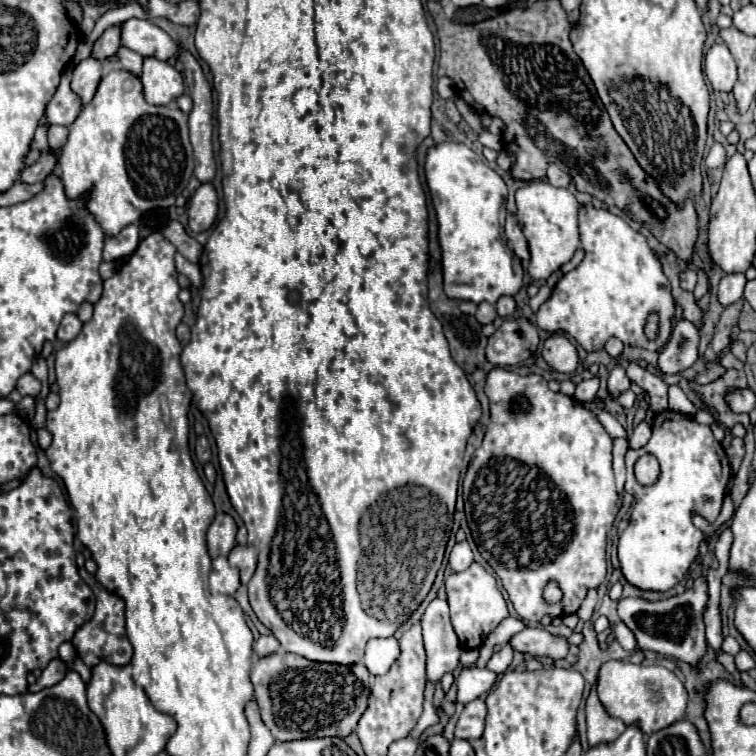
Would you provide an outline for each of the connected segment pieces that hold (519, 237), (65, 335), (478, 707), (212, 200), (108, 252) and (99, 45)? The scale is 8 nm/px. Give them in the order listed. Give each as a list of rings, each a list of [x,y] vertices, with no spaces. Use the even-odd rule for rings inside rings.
[[[508,215],[506,219],[506,239],[508,239],[508,245],[512,247],[514,255],[522,261],[522,263],[528,263],[530,259],[530,253],[528,253],[528,243],[526,243],[526,237],[524,233],[520,231],[518,227],[518,221],[516,221],[516,215]]]
[[[68,313],[68,315],[62,319],[60,327],[58,327],[58,339],[64,341],[64,343],[68,343],[68,341],[72,341],[72,339],[80,333],[80,329],[82,329],[82,321],[78,319],[78,315]]]
[[[478,697],[478,699],[470,701],[464,707],[464,711],[462,711],[462,715],[460,715],[458,723],[456,723],[456,733],[454,733],[456,739],[466,739],[466,741],[478,739],[482,735],[482,731],[484,731],[484,717],[486,717],[484,699]]]
[[[204,183],[198,187],[198,191],[194,193],[194,197],[190,201],[188,225],[194,233],[208,231],[212,227],[212,223],[216,221],[216,215],[218,215],[216,189],[212,187],[212,183]]]
[[[132,223],[120,231],[120,235],[110,237],[104,245],[104,261],[116,261],[120,257],[128,257],[138,247],[138,225]]]
[[[114,25],[102,33],[102,37],[94,43],[92,57],[104,61],[108,55],[114,55],[120,49],[120,25]]]

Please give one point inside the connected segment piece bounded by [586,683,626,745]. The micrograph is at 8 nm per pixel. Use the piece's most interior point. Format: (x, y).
(600, 727)

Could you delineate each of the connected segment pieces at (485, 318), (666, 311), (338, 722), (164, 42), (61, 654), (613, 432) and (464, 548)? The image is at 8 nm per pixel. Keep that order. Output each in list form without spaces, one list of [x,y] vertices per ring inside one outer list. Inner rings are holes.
[[[480,303],[480,305],[478,305],[478,311],[476,311],[476,319],[478,319],[482,325],[492,323],[492,321],[496,319],[496,309],[494,309],[494,305],[490,305],[490,303]]]
[[[582,205],[580,243],[584,249],[582,263],[556,283],[550,299],[544,301],[536,313],[536,325],[548,333],[568,333],[588,353],[604,349],[610,337],[618,337],[624,345],[660,351],[670,337],[676,305],[670,281],[646,237],[608,209]],[[650,313],[658,313],[660,317],[658,339],[654,341],[644,335]]]
[[[286,651],[272,653],[270,657],[260,657],[254,663],[250,677],[254,683],[262,721],[270,729],[276,741],[294,741],[308,737],[346,737],[348,733],[354,731],[360,715],[364,713],[370,693],[370,673],[362,663],[330,665],[330,663],[310,661],[306,657],[298,657],[296,653],[286,653]]]
[[[128,19],[122,25],[122,45],[142,57],[156,57],[168,61],[176,55],[178,43],[158,25],[148,19]]]
[[[64,642],[59,647],[58,657],[66,663],[68,671],[73,669],[71,667],[73,667],[76,658],[76,651],[70,642]]]
[[[582,403],[582,405],[586,405],[588,409],[592,409],[592,411],[596,413],[596,417],[600,419],[600,423],[604,425],[604,429],[608,431],[608,435],[610,435],[612,439],[616,439],[616,437],[626,437],[624,427],[622,427],[622,425],[608,413],[608,411],[600,411],[600,409],[596,409],[594,403]]]
[[[456,543],[450,557],[448,557],[448,565],[454,569],[454,571],[464,571],[468,569],[472,563],[472,551],[468,547],[468,543]]]

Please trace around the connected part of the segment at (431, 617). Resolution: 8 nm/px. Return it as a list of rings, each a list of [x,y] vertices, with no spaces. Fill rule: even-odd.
[[[436,597],[422,617],[424,647],[426,647],[426,679],[438,683],[442,675],[458,669],[460,663],[460,641],[450,625],[448,603]]]

